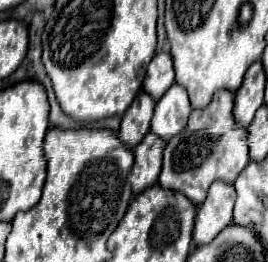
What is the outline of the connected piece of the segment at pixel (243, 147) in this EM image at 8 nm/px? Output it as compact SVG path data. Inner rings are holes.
M217 90L213 102L205 110L193 110L187 128L173 136L163 150L163 170L159 174L159 184L165 188L181 190L195 206L199 206L213 180L223 180L227 184L235 182L241 170L249 164L247 130L239 128L233 118L235 96L229 90Z

